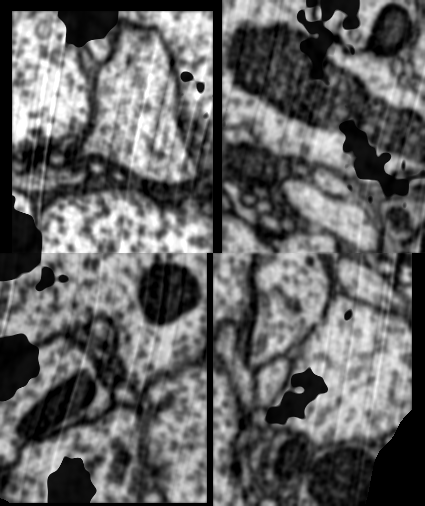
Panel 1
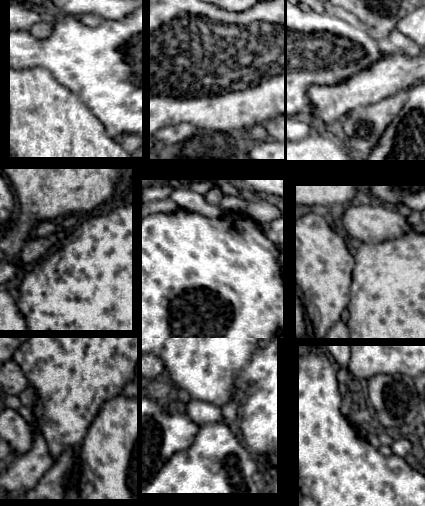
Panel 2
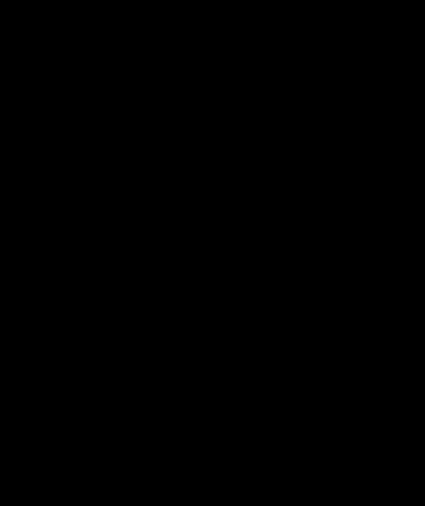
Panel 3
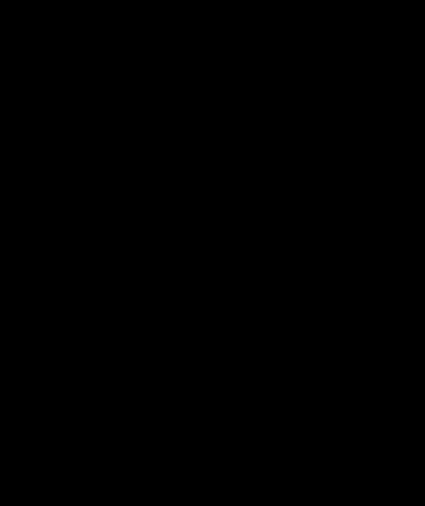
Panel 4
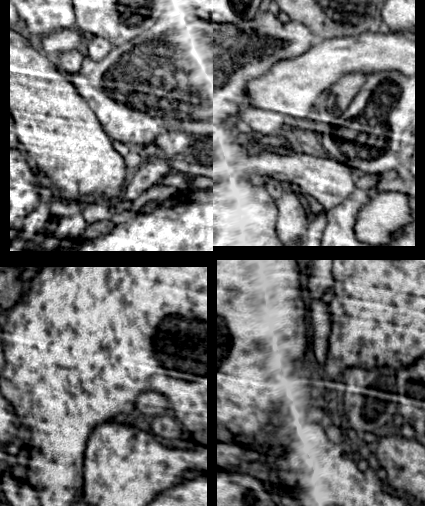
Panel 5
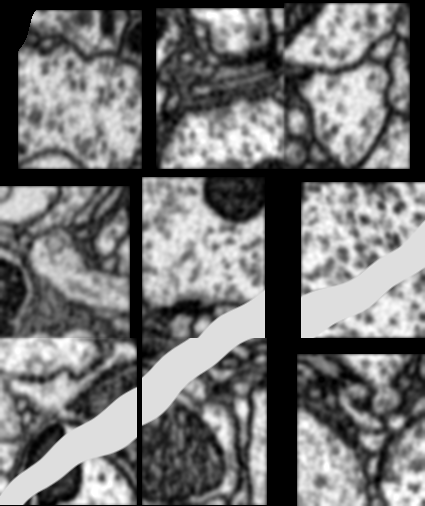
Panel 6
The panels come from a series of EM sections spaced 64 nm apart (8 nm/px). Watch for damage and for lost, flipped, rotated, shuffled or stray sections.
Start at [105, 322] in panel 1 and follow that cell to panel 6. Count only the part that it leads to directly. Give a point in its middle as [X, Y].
[295, 151]

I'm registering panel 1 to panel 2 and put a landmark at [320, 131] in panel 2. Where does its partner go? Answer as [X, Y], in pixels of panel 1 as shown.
[357, 197]

